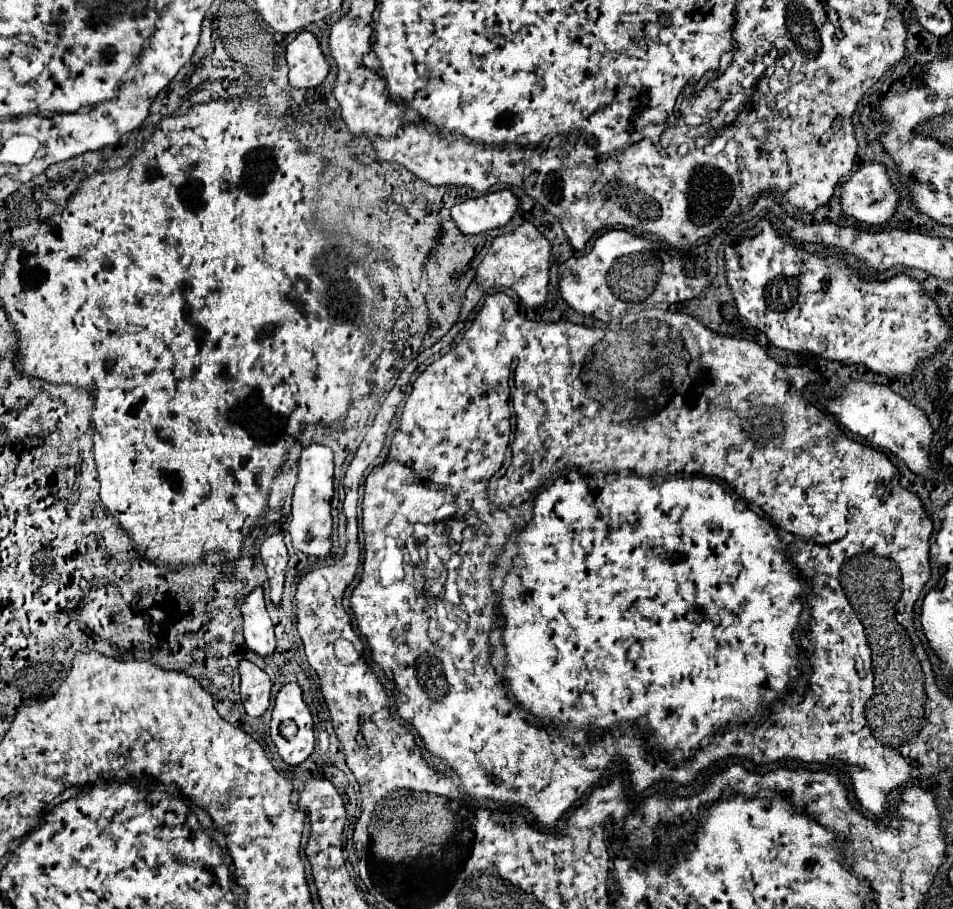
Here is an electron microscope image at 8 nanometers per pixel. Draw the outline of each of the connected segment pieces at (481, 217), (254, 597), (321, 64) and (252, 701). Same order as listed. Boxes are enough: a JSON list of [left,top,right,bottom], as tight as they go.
[[451,190,517,236],[241,586,275,656],[285,30,329,88],[239,660,271,718]]

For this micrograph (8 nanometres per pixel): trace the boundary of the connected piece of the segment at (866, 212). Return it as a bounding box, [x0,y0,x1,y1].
[841,164,897,224]

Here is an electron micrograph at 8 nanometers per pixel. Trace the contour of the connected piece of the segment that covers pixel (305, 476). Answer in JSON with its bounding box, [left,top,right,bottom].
[289,444,333,558]

